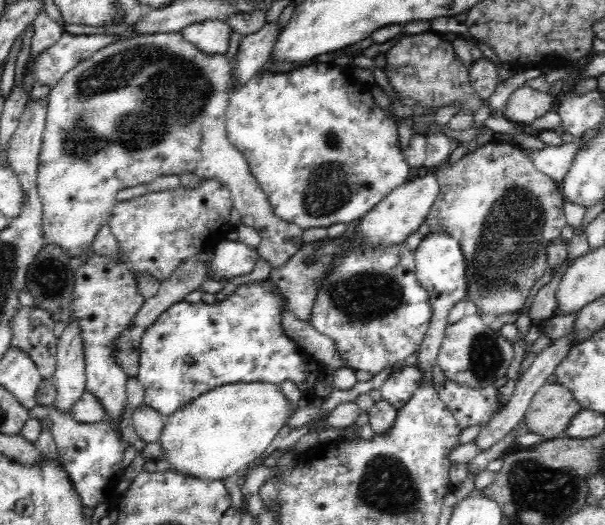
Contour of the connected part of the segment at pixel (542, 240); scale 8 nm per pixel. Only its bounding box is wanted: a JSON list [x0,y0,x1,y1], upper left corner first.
[426,141,565,316]

